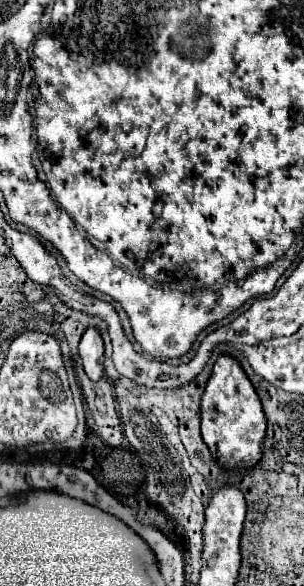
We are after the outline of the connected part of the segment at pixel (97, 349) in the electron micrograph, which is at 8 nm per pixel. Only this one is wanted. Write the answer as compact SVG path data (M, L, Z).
M88 328L80 340L80 358L86 374L92 380L100 380L104 372L104 342L98 328Z

